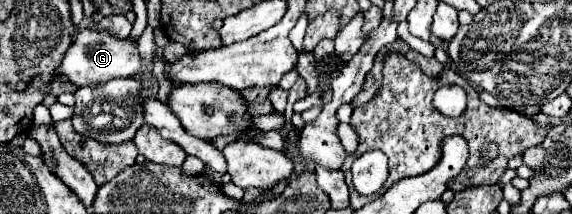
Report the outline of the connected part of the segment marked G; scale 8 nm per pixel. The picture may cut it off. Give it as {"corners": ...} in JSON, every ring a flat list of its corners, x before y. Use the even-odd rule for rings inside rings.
{"corners":[[85,28,77,34,75,42,69,46,63,66,59,66,59,74,55,78,65,78,75,86,93,86,113,78,129,78,135,76,137,70,143,66,143,58,137,50,137,42,131,38,115,38,107,30,99,28]]}

